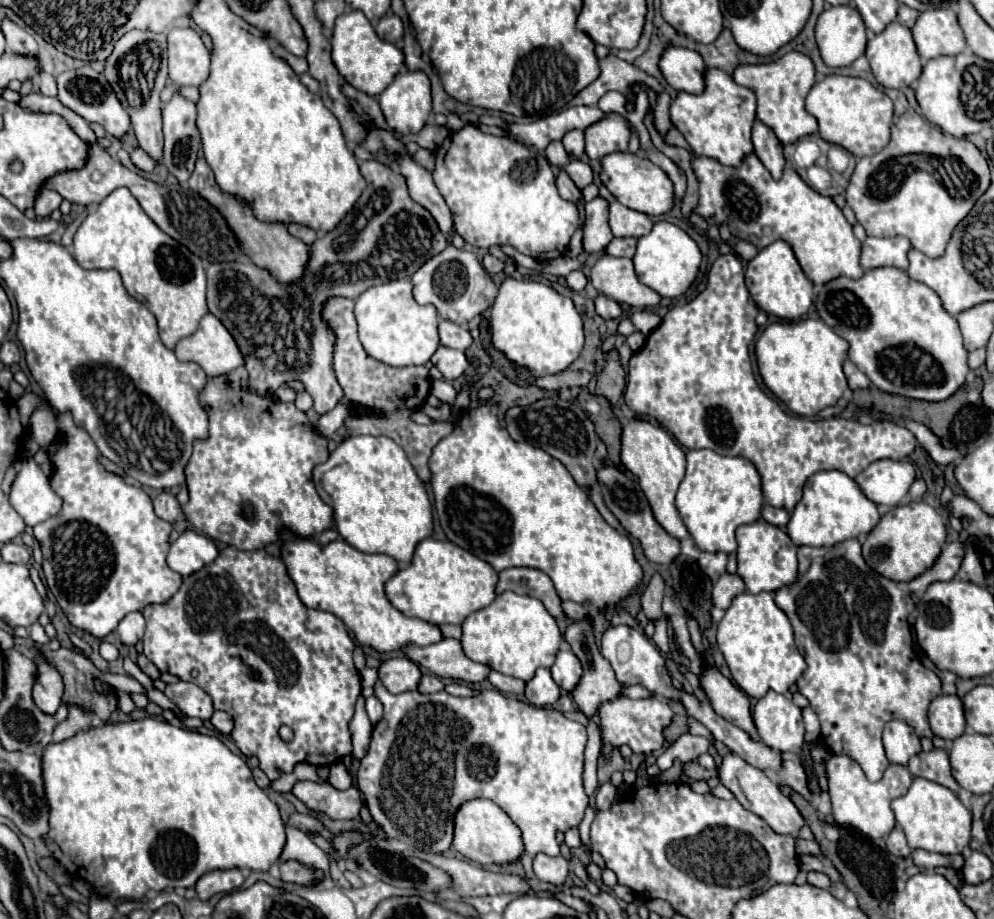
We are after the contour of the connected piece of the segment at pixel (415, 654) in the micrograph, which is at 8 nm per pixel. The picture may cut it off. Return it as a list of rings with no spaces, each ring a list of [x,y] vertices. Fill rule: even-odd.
[[[442,638],[440,642],[430,646],[408,644],[404,648],[404,654],[412,662],[420,664],[422,668],[428,668],[432,674],[440,678],[454,678],[454,680],[474,684],[474,682],[486,680],[490,674],[490,668],[486,668],[484,664],[472,662],[462,652],[460,640],[454,640],[454,638]]]

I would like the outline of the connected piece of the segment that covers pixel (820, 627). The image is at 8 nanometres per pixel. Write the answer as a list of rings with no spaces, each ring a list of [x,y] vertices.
[[[856,538],[840,542],[830,548],[798,548],[798,578],[790,586],[774,592],[774,602],[786,612],[800,654],[808,668],[800,676],[798,692],[808,698],[810,708],[820,718],[820,744],[834,754],[846,754],[856,760],[868,780],[880,780],[888,768],[886,752],[882,748],[882,728],[890,720],[910,724],[918,736],[932,738],[928,726],[928,704],[942,694],[940,678],[926,670],[912,652],[912,634],[906,616],[912,612],[914,602],[894,580],[874,572],[862,558],[860,542]]]

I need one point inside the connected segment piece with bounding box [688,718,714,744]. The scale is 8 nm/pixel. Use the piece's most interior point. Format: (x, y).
(695, 727)

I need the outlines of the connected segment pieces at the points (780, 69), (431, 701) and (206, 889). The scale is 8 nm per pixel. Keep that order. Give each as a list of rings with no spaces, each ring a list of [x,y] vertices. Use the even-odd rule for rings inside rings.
[[[792,50],[774,62],[742,64],[734,70],[732,78],[736,84],[746,86],[756,94],[758,100],[756,118],[762,120],[768,128],[772,128],[782,144],[792,144],[802,136],[818,132],[816,118],[808,114],[804,108],[806,94],[814,86],[814,64],[806,54]]]
[[[378,680],[376,696],[384,704],[384,718],[374,726],[372,742],[360,760],[356,784],[362,790],[374,822],[388,838],[400,840],[408,848],[440,854],[450,848],[454,830],[454,812],[462,802],[488,798],[498,804],[520,828],[528,854],[560,856],[556,832],[578,826],[588,806],[582,784],[586,726],[566,718],[560,710],[538,708],[516,696],[504,696],[498,690],[484,690],[474,698],[456,698],[448,692],[390,694]]]
[[[230,868],[230,870],[212,870],[204,876],[200,876],[200,880],[196,882],[196,894],[200,900],[208,900],[214,894],[220,892],[232,892],[236,888],[240,888],[244,882],[244,876],[238,868]]]

